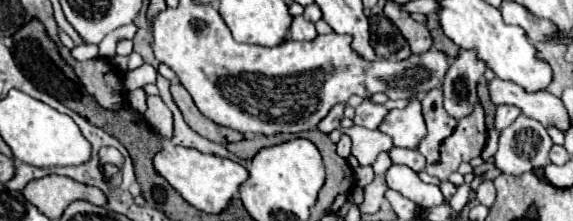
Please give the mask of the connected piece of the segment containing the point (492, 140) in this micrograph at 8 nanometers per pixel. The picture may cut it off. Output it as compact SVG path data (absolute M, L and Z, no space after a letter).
M494 127L488 129L486 146L484 147L484 153L482 153L483 161L488 161L488 159L496 153L496 149L498 149L498 139L500 139L500 133L498 133Z

